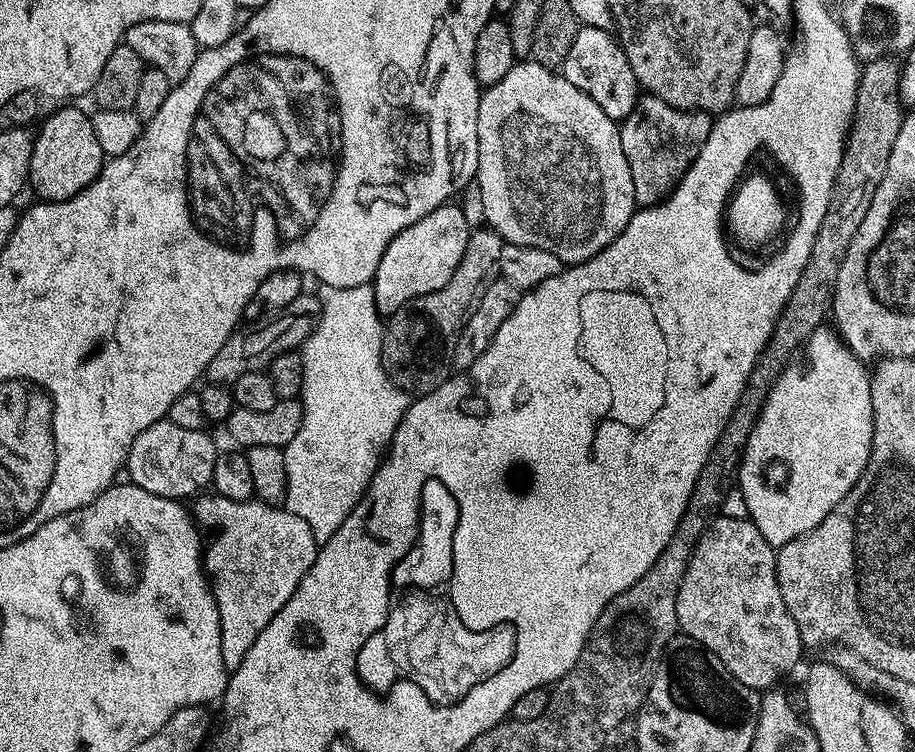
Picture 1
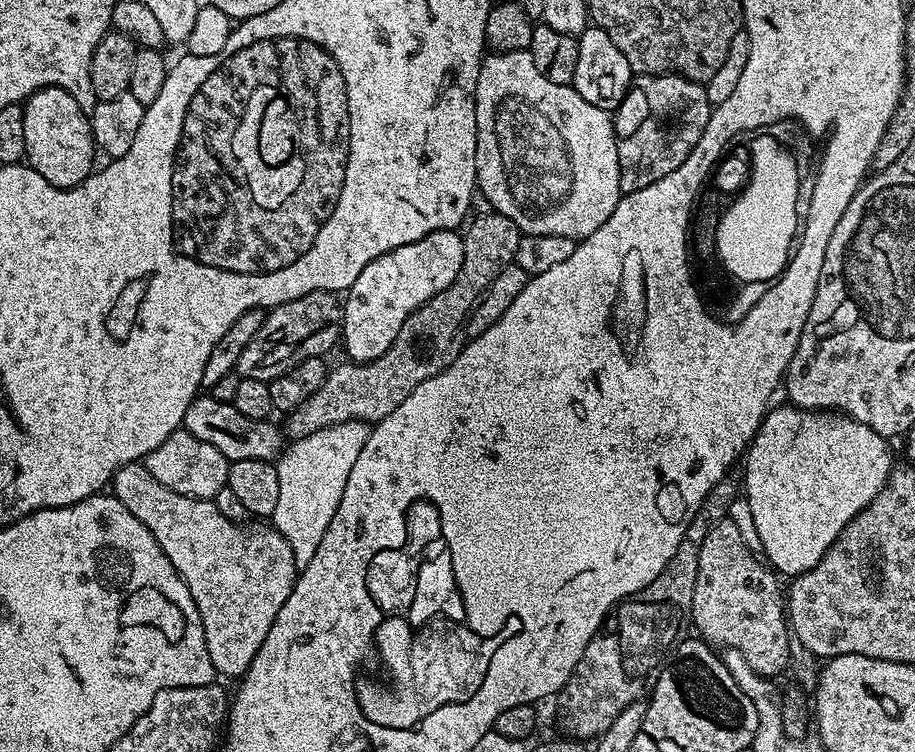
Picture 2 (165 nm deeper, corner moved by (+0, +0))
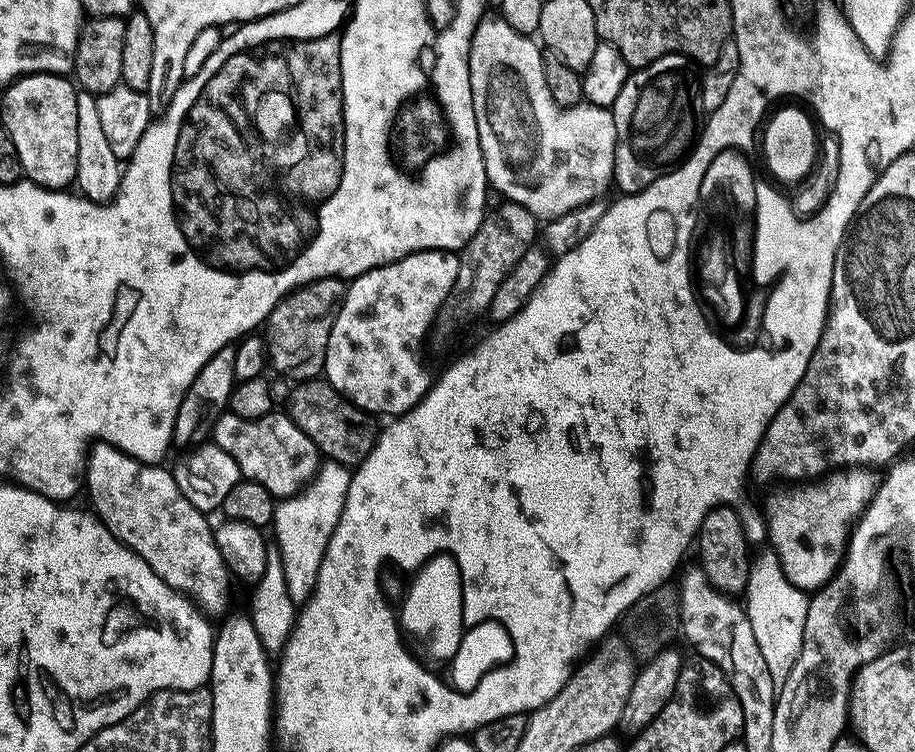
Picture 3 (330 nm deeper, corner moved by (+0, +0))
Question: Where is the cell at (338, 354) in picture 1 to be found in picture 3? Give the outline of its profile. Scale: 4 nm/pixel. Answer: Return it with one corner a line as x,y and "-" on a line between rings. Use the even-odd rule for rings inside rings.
324,462
303,492
283,497
277,503
271,522
271,527
276,528
274,544
281,552
286,587
296,606
303,606
312,596
326,546
330,546
330,534
334,534
338,518
342,518
342,506
351,481
352,472
344,465

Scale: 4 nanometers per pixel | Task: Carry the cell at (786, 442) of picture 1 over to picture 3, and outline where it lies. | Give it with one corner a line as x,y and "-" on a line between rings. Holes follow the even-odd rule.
867,467
848,468
845,470
833,470
823,478
815,482
798,486
794,492
782,492
774,497
768,508
766,506
767,519
767,543
776,552
781,560
782,570
785,571
789,582
803,590
815,590
820,588
834,575
840,567
841,560
848,546
848,538
853,524
860,518
872,495
876,492
878,476
875,471

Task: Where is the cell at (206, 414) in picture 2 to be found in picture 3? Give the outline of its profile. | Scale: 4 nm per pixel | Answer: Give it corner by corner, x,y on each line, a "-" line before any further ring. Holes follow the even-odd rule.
225,410
212,425
211,439
234,462
238,462
241,477
258,482
258,486
266,486
273,498
294,496
304,491
304,488
316,476
320,469
322,457
319,450
306,438
302,430
283,411
273,410
262,418
247,420
238,418
238,414

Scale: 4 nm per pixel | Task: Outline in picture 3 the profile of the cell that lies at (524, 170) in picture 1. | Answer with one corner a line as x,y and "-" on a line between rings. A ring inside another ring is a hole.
488,14
476,24
476,29
472,35
470,54
468,55
468,65
470,66
470,90
474,98
474,118
478,122
478,138
482,146
482,158
486,166
489,185
495,191
497,188
504,195
501,197
505,201
521,204
523,208
530,210
530,214
534,214
541,221
547,222
574,210
578,206
582,206
590,200
601,197
604,194
604,187
613,183
612,171
614,170
614,158
616,157
616,127
611,111
607,108
599,108
587,102
578,103
572,108
558,107
554,98
550,98
550,86
546,86
544,60
542,55
540,56
540,52
542,53
541,45
533,37
518,34
518,30
514,30
514,26
510,26
498,14

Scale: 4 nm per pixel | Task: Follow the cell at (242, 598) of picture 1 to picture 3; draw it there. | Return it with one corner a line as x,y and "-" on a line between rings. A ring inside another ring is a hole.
96,442
91,445
86,456
86,471
82,476
83,483
88,483
88,496
92,499
91,511
107,526
110,534
124,543
129,550
137,552
175,592
183,592
189,600
195,602
205,613
223,613
228,604
228,580
230,570
218,554
213,525
208,525
209,517
199,512
195,506
178,490
178,482
171,471
160,464
144,464
127,456
113,444

